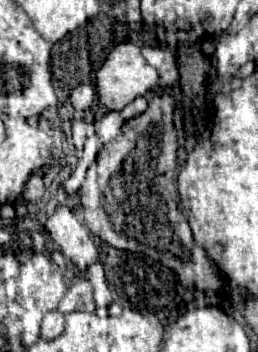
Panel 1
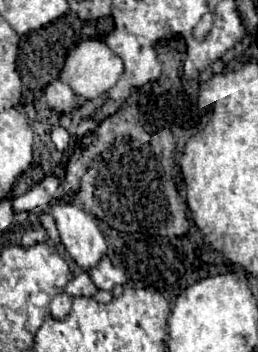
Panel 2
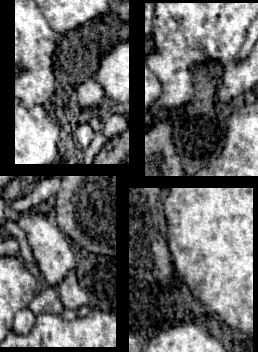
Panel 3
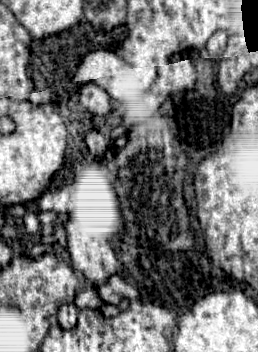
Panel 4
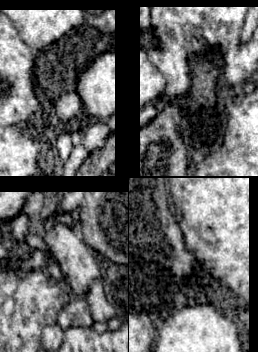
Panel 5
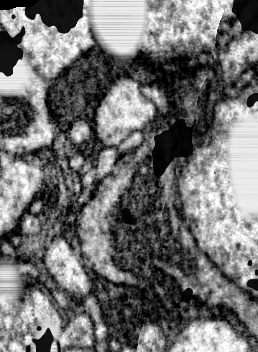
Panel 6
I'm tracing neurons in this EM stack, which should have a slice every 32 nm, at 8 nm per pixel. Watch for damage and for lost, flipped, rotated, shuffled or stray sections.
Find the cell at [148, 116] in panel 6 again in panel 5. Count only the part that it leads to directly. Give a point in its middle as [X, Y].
[108, 85]

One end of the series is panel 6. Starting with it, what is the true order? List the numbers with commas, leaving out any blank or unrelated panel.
6, 1, 5, 3, 2, 4

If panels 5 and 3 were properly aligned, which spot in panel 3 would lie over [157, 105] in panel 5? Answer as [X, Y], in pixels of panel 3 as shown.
[156, 112]

